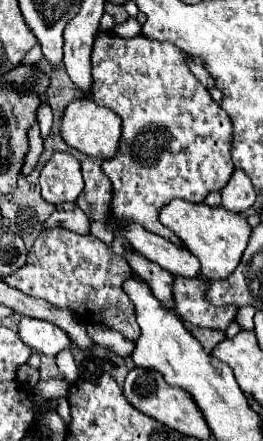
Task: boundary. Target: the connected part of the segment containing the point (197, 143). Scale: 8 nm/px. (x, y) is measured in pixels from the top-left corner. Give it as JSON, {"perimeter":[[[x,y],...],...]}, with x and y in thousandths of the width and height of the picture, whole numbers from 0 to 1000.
{"perimeter":[[[373,73],[365,86],[357,86],[357,113],[350,113],[350,172],[357,172],[357,195],[350,195],[350,227],[373,236],[373,240],[411,240],[418,249],[433,249],[456,268],[464,268],[464,317],[456,317],[456,336],[441,345],[441,354],[426,363],[403,363],[388,372],[388,385],[395,395],[418,404],[426,422],[433,422],[433,444],[426,444],[426,494],[471,503],[479,494],[502,499],[502,503],[525,503],[532,512],[548,512],[563,526],[586,526],[586,531],[608,531],[608,535],[631,535],[639,544],[654,544],[662,553],[692,558],[684,544],[646,526],[631,522],[616,508],[601,508],[601,476],[639,463],[646,454],[662,449],[692,449],[692,454],[730,454],[730,458],[768,458],[791,435],[829,435],[844,431],[882,390],[890,390],[890,367],[875,358],[875,336],[882,336],[882,277],[875,277],[875,263],[806,227],[806,218],[791,213],[791,204],[738,177],[738,168],[722,163],[715,154],[715,127],[707,118],[692,118],[677,104],[646,100],[646,95],[601,95],[601,91],[570,91],[555,82],[510,82],[494,91],[479,86],[456,86],[441,77],[418,77],[418,73]]]}

